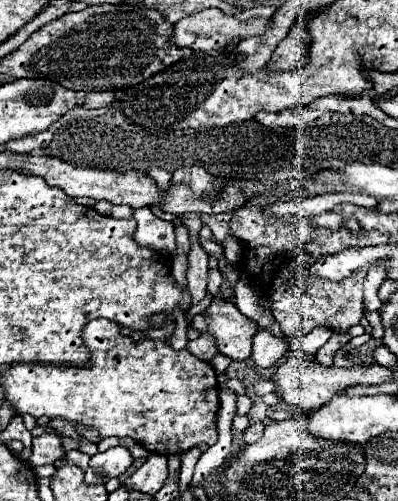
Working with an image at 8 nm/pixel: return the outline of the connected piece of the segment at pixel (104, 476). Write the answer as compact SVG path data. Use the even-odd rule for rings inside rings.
M117 446L107 452L99 452L91 458L85 472L87 484L107 484L111 478L119 478L133 464L133 456L127 448Z

